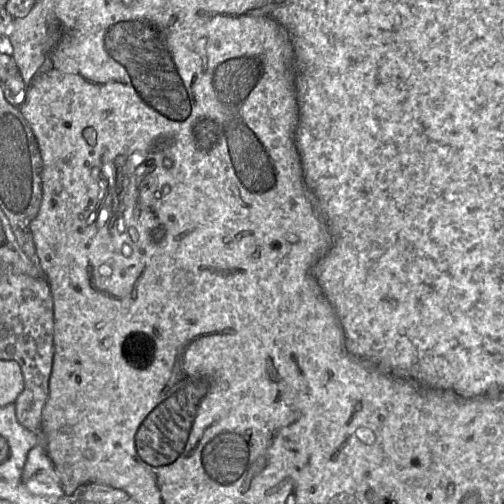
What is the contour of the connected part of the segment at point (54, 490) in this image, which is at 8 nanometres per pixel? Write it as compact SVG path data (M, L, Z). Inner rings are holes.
M38 444L27 454L22 482L35 495L57 497L65 495L56 468L46 451Z

